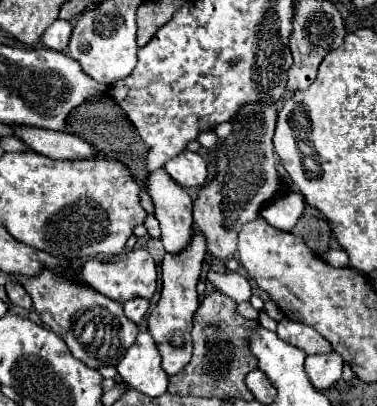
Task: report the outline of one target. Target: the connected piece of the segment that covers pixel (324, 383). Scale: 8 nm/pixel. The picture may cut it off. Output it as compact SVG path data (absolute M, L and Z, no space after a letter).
M328 352L320 356L306 356L306 362L304 362L306 374L310 382L314 384L314 388L318 390L326 390L334 386L342 378L342 366L344 366L344 360L336 352Z

